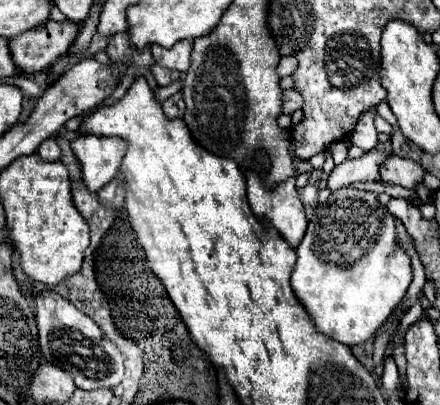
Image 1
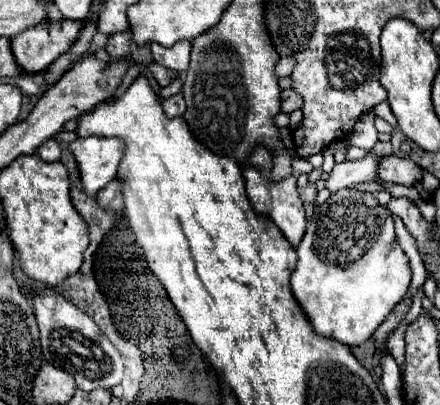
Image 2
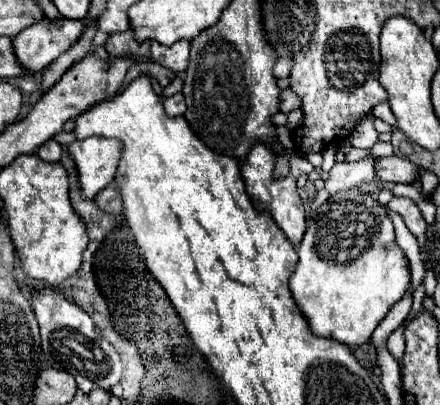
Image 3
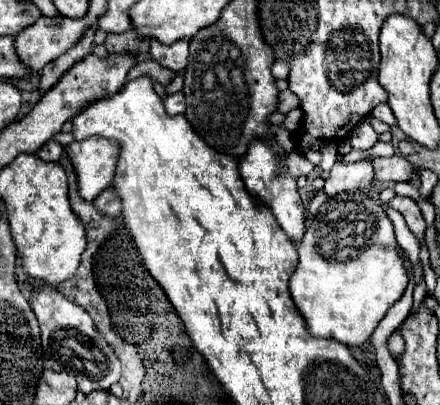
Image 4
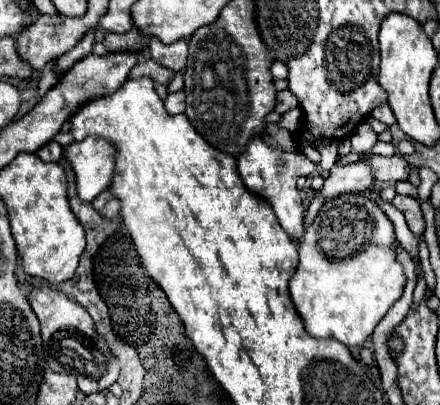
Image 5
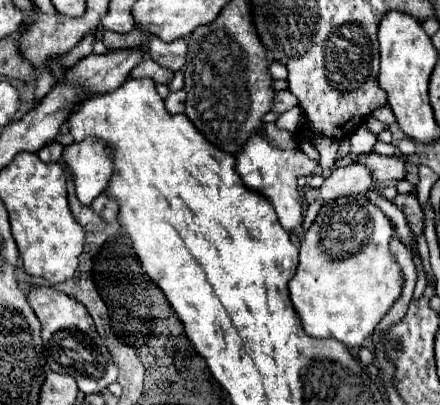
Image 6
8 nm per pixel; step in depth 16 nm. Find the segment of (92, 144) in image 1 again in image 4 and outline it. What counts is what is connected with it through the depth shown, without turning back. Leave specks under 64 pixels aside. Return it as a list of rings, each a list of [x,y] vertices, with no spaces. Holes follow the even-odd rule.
[[[90,136],[82,142],[72,142],[68,146],[68,156],[78,174],[80,196],[84,200],[94,200],[112,182],[120,144],[116,144],[116,140]]]

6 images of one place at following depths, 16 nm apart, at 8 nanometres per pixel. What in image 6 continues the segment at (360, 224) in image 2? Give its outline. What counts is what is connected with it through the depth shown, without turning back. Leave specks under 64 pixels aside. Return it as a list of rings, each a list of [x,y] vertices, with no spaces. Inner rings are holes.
[[[342,196],[342,200],[332,200],[332,204],[320,208],[316,220],[302,236],[300,264],[288,284],[292,304],[310,336],[336,338],[348,348],[358,348],[372,336],[378,322],[400,298],[404,286],[404,272],[390,252],[392,234],[392,222],[366,196]]]

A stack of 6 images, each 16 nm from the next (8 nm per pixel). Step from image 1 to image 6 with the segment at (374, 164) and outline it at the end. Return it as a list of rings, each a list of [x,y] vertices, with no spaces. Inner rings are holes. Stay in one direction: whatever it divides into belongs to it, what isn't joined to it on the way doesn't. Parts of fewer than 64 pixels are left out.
[[[358,162],[348,166],[334,166],[322,188],[310,188],[306,192],[306,202],[312,204],[314,200],[322,200],[322,204],[326,204],[346,194],[364,194],[368,188],[372,188],[372,172],[368,166]]]

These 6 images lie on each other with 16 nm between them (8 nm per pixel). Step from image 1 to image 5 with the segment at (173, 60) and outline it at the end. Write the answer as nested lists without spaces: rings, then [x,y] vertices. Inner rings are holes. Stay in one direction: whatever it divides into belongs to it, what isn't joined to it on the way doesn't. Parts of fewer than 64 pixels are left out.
[[[150,40],[150,58],[162,64],[164,68],[170,68],[174,72],[180,72],[186,66],[188,58],[188,42],[176,40],[172,44],[162,44],[160,40]]]

